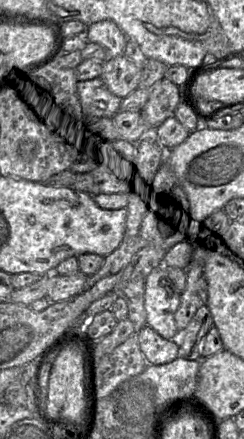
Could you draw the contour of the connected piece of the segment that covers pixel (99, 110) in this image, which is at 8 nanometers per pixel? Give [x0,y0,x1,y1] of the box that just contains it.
[77,78,122,120]

